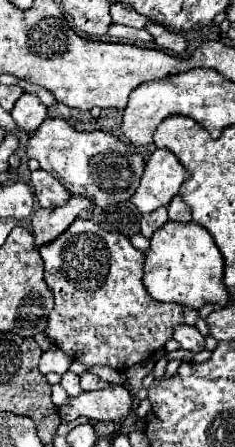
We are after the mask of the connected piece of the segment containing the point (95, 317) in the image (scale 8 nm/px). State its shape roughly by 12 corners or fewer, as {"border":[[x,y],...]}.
{"border":[[76,219],[42,245],[46,335],[124,371],[184,323],[144,253]]}

